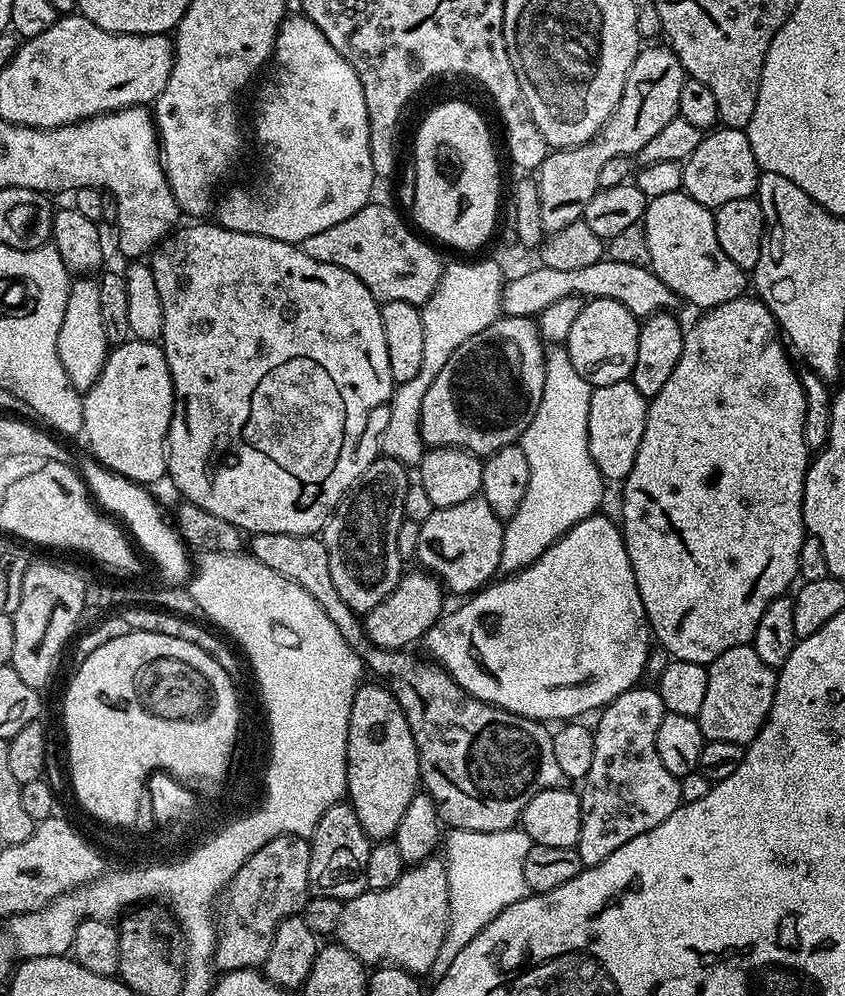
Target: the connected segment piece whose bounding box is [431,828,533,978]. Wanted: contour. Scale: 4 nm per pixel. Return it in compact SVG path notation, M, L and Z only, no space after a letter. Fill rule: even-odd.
M458 828L447 833L442 844L442 856L448 870L452 925L442 942L442 950L438 950L438 958L431 971L433 977L444 976L446 970L450 970L450 962L458 958L458 952L500 911L529 895L522 862L526 862L526 854L530 854L532 845L532 839L516 828L501 832L467 832Z

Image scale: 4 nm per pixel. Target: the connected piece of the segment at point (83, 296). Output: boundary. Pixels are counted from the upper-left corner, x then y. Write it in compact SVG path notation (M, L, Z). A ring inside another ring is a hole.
M76 278L69 283L66 314L62 318L62 326L58 334L58 358L62 358L62 366L70 382L81 394L89 392L94 382L98 382L110 351L106 330L102 326L102 313L98 311L99 285L100 281L96 278Z

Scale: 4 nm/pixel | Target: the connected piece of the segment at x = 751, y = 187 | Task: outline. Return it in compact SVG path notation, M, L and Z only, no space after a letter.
M720 126L709 131L698 150L694 150L683 165L683 191L702 206L715 210L726 202L734 202L734 198L756 196L756 183L760 181L762 170L754 158L754 150L750 150L750 138L743 128Z

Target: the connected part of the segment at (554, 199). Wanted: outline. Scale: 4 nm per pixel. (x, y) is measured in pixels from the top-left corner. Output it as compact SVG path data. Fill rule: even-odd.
M656 44L653 48L641 47L639 54L634 58L634 66L630 66L626 74L626 86L622 90L618 106L612 111L612 117L600 127L598 134L594 134L594 138L573 148L549 151L548 157L535 169L534 179L538 186L538 203L542 206L542 226L545 233L560 232L566 226L570 226L570 222L583 217L586 202L590 202L590 198L594 198L594 194L601 187L598 173L602 171L602 162L619 156L635 157L636 152L642 150L642 146L646 146L646 142L650 142L650 138L654 138L654 134L658 134L658 130L662 130L662 126L666 126L666 122L670 122L678 114L678 93L682 90L686 73L671 47L661 44Z

